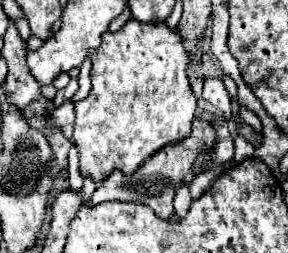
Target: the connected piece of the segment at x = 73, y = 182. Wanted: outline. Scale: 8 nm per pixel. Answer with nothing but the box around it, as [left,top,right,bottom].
[68,141,83,190]

